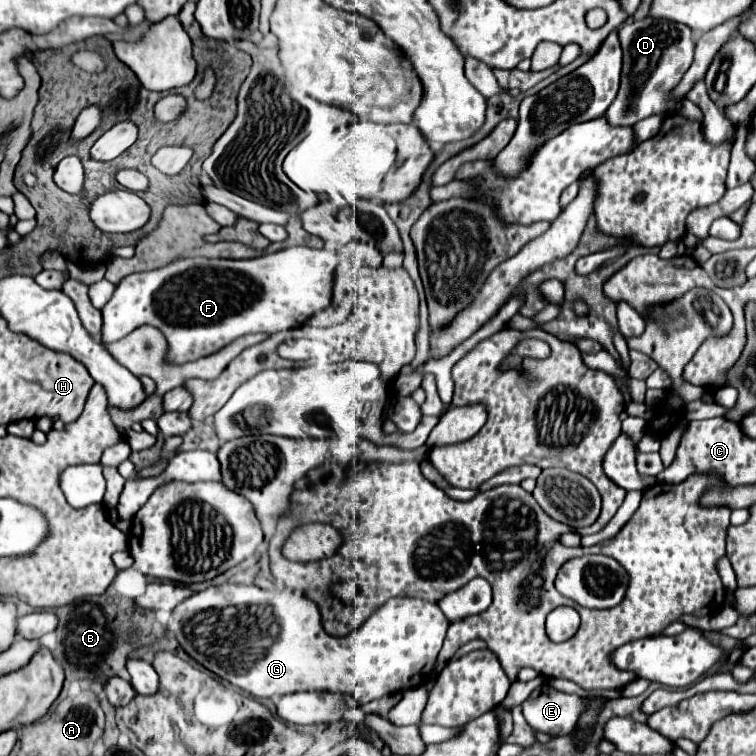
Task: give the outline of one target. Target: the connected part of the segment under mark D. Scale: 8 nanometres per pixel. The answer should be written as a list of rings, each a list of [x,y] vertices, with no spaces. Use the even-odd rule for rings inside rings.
[[[645,17],[641,21],[633,21],[621,27],[619,31],[621,47],[623,47],[623,71],[621,71],[621,87],[619,93],[605,111],[605,119],[609,125],[635,125],[637,121],[651,115],[665,115],[675,109],[677,101],[665,101],[673,91],[673,85],[681,81],[689,65],[693,63],[693,33],[687,25]]]

